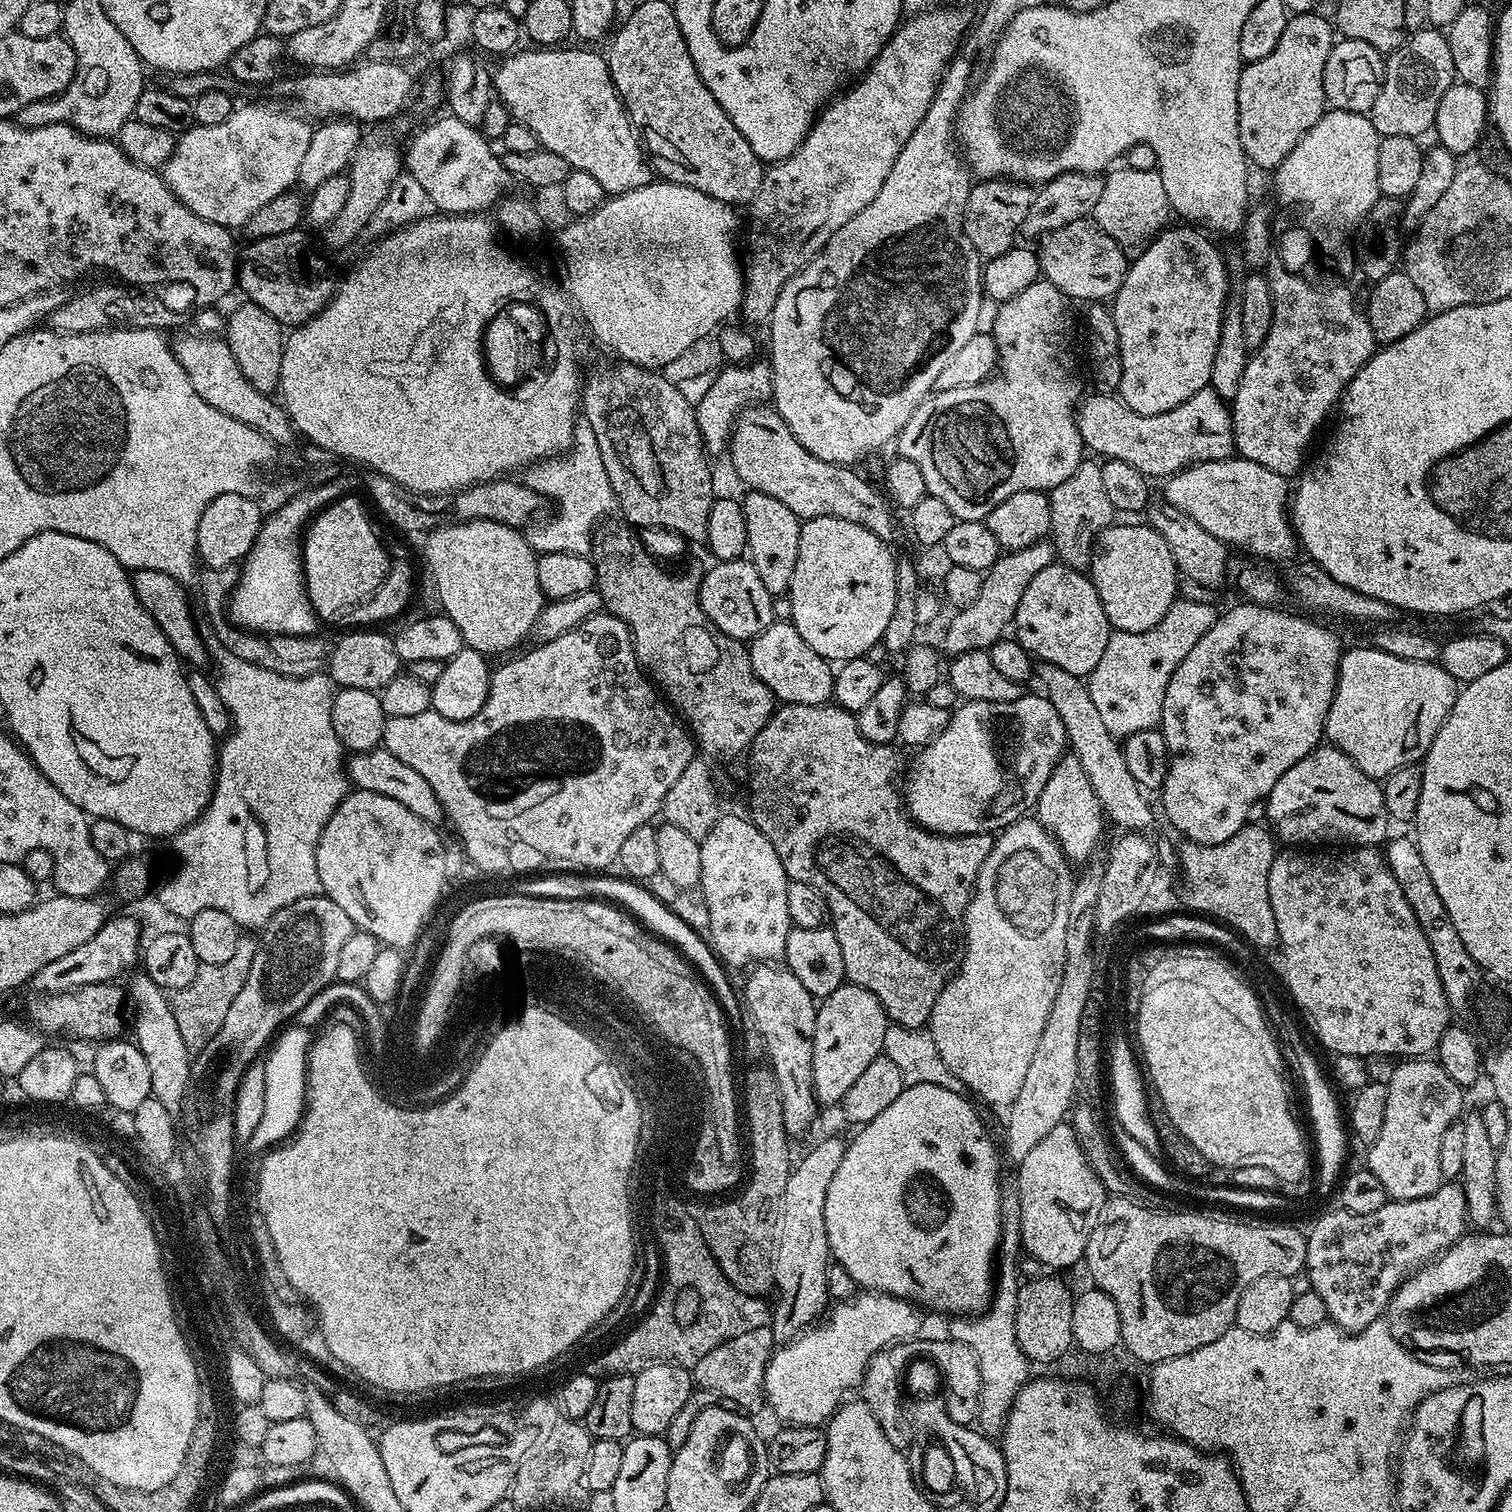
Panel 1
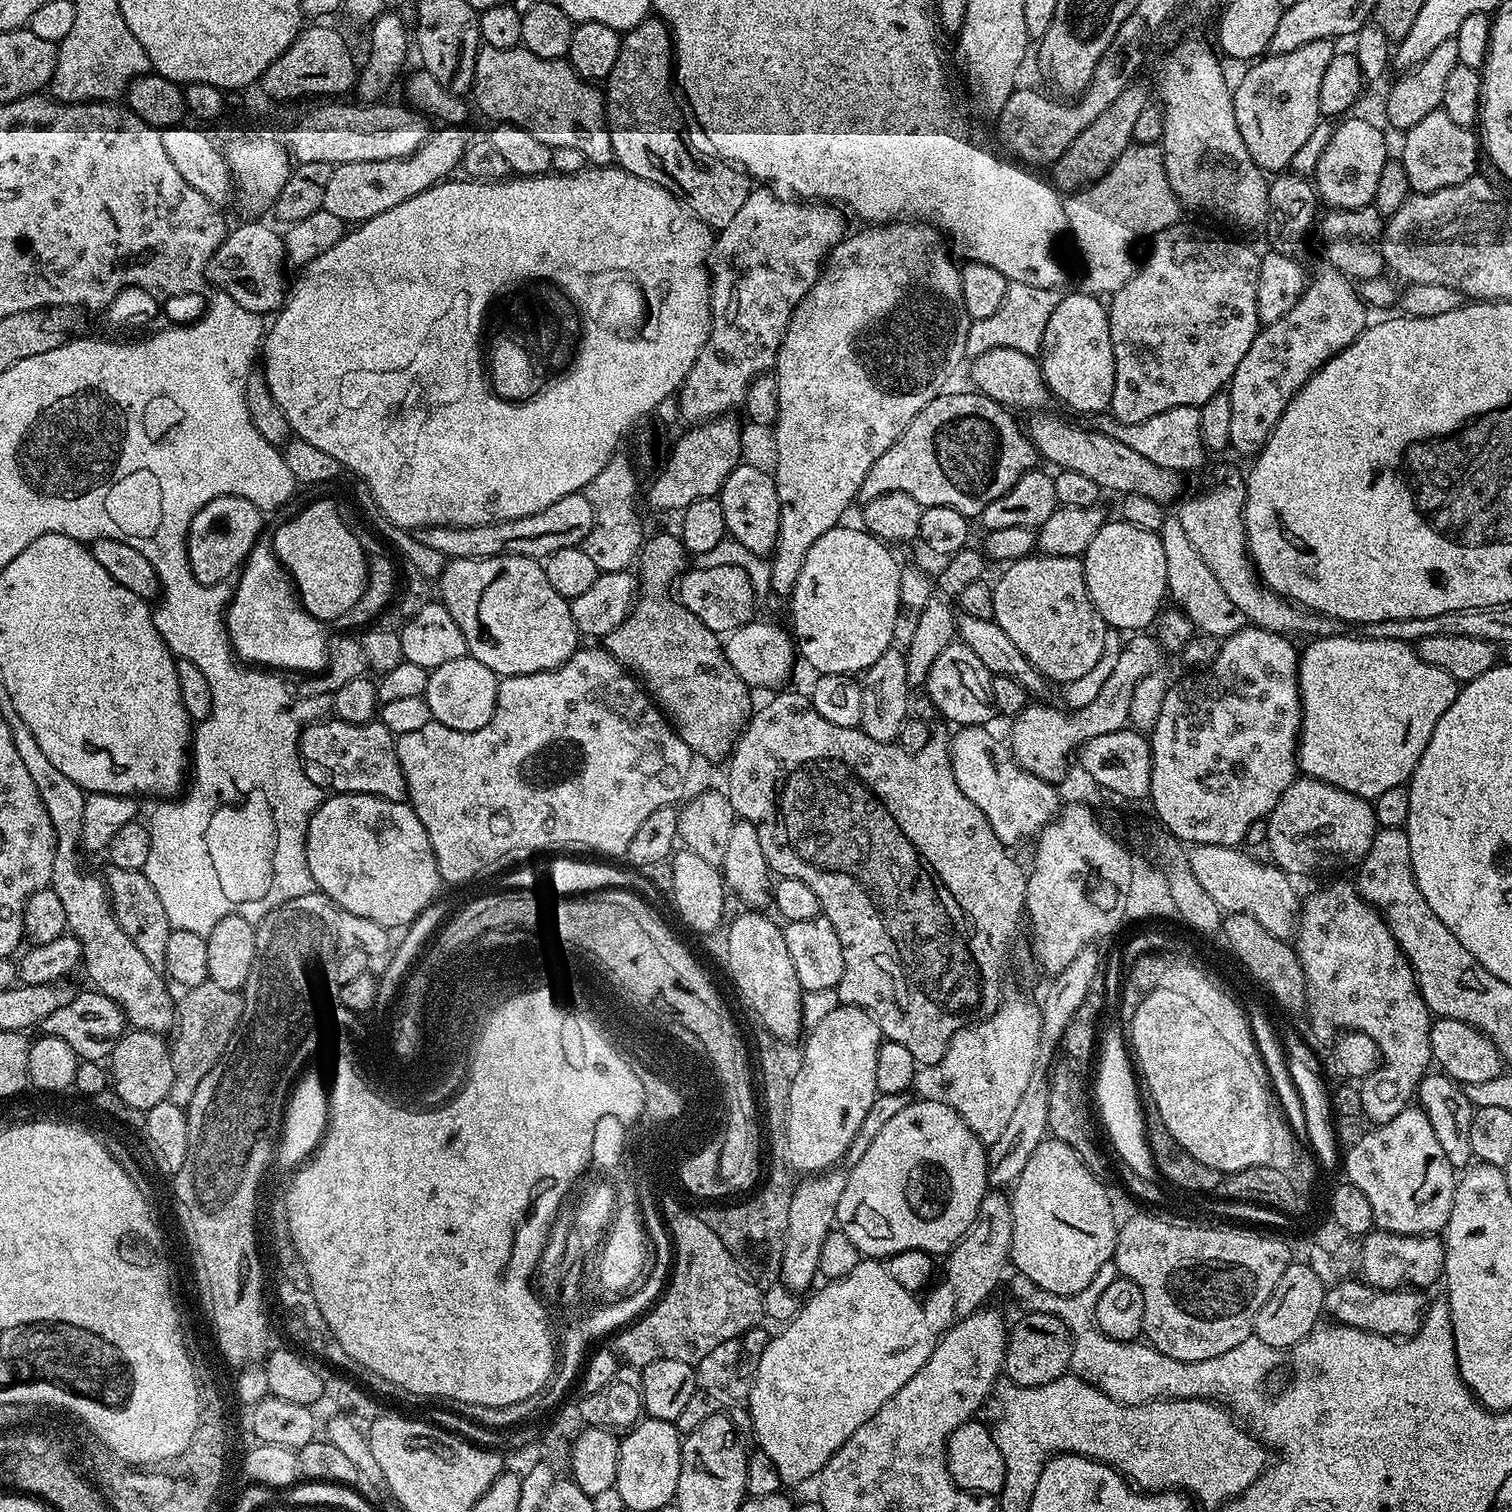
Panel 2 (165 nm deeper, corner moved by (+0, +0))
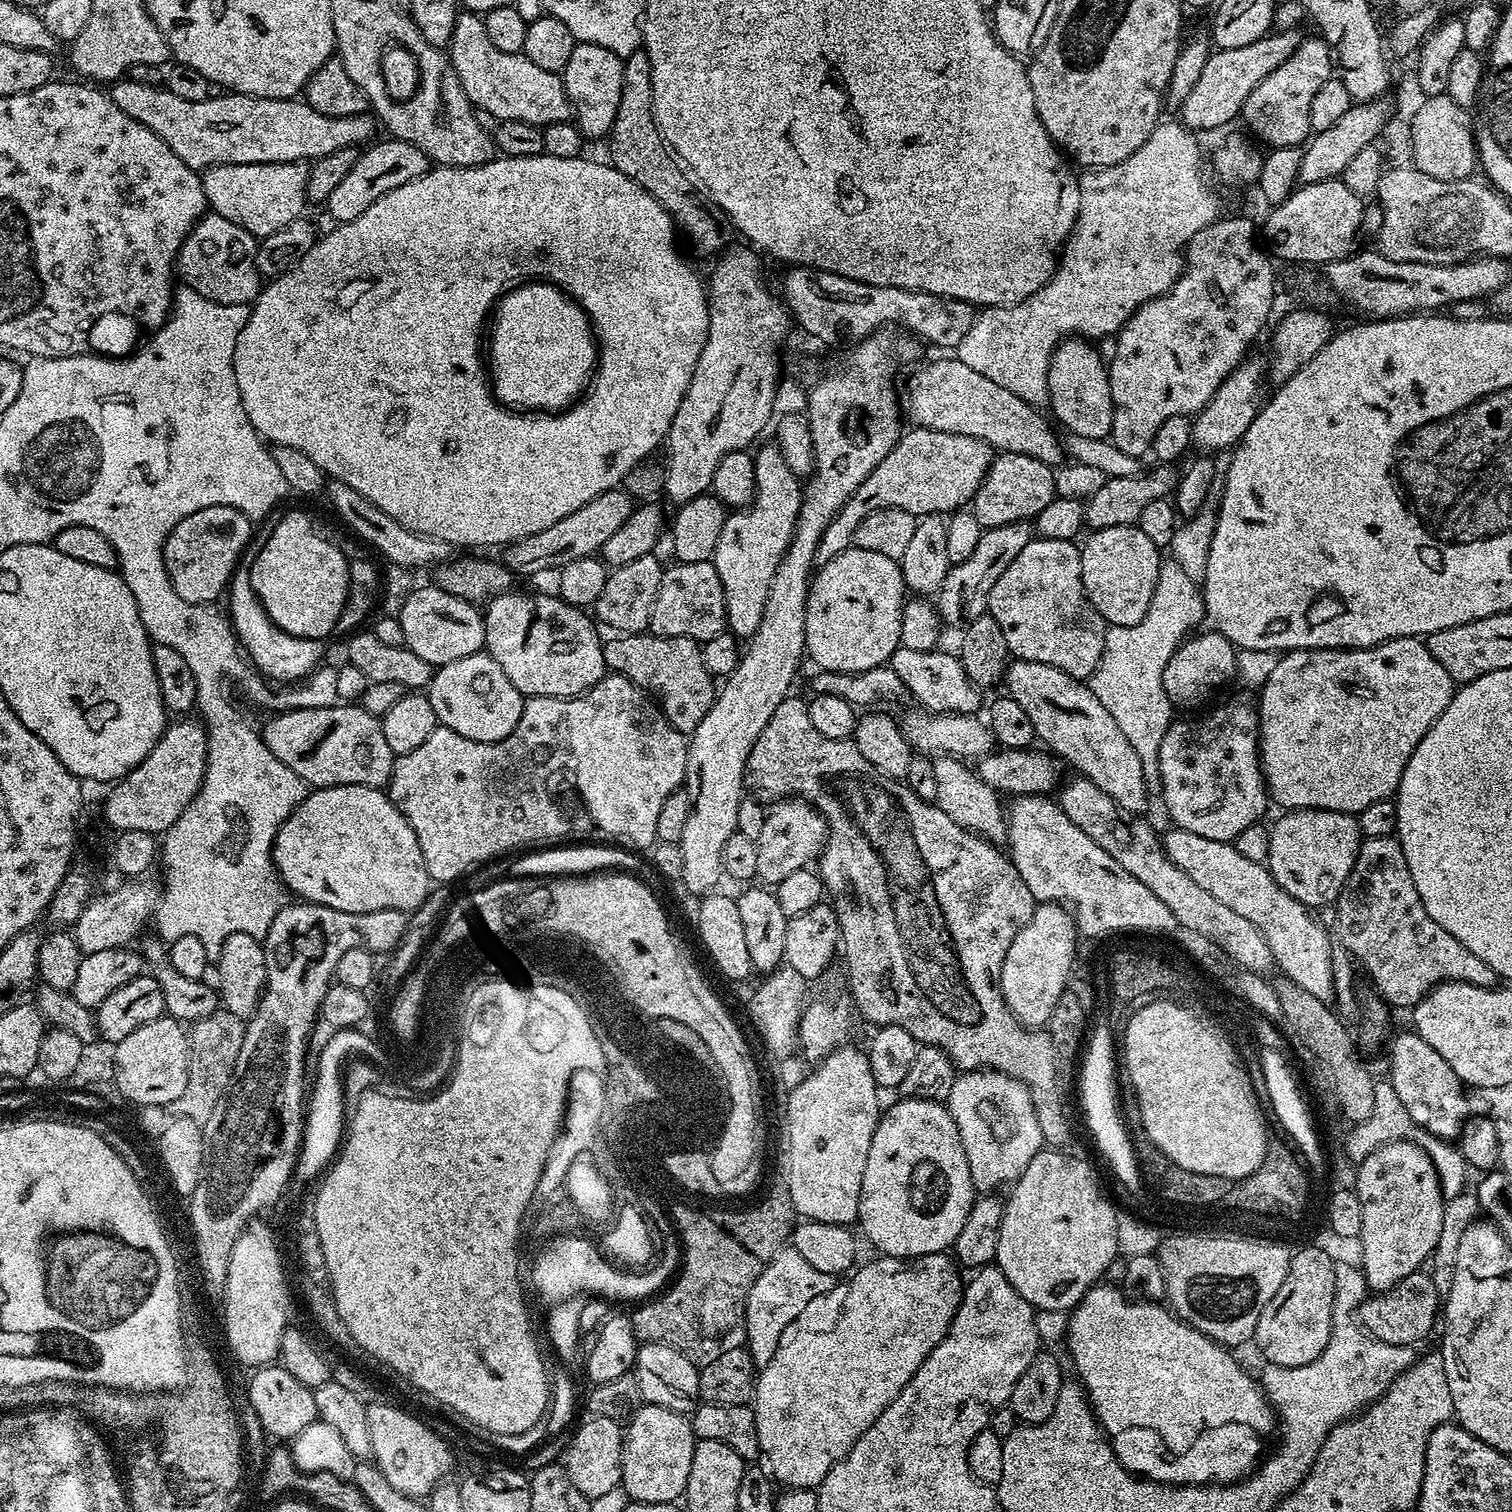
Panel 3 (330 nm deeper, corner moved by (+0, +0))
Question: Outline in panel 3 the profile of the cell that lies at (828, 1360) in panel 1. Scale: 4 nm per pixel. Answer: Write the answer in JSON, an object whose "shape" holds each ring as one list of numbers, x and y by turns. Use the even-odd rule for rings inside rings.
{"shape":[[935,1252,911,1258,880,1254,875,1258,877,1260,872,1260,869,1264,862,1265,863,1263,861,1263,851,1275,837,1282,829,1292,818,1294,812,1302,807,1303,806,1308,782,1331,777,1349,774,1351,774,1356,770,1358,770,1362,759,1369,754,1393,758,1442,763,1459,765,1461,768,1459,767,1471,773,1481,785,1489,819,1489,826,1474,830,1474,830,1470,842,1458,846,1458,846,1454,852,1449,854,1442,858,1442,858,1438,862,1438,862,1434,866,1434,866,1430,870,1430,870,1426,876,1421,878,1414,882,1414,882,1410,886,1410,886,1406,890,1406,890,1402,894,1402,894,1398,898,1398,898,1394,902,1394,906,1382,910,1382,910,1378,914,1378,914,1374,918,1374,918,1366,922,1366,922,1362,926,1362,926,1358,932,1353,934,1346,938,1346,938,1342,942,1342,942,1338,948,1334,948,1328,952,1324,960,1300,964,1297,965,1281,960,1280,961,1265,948,1252]]}

